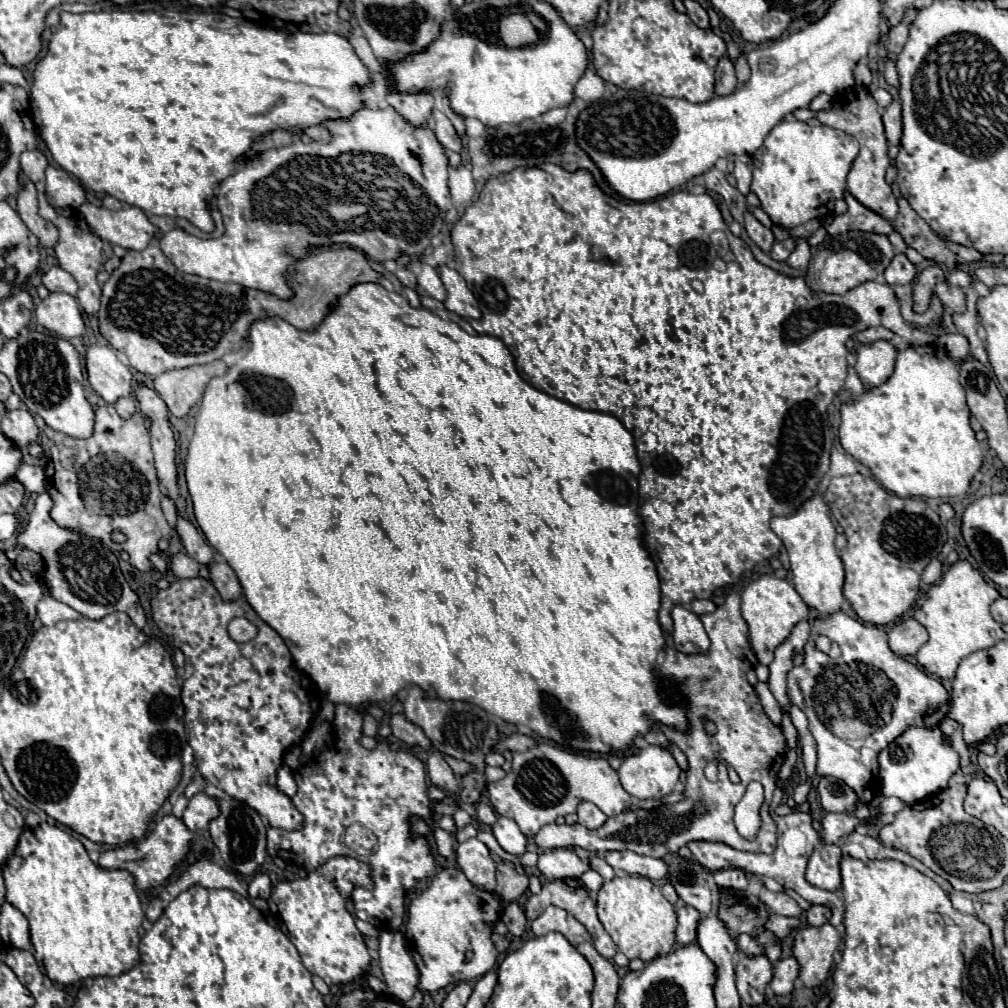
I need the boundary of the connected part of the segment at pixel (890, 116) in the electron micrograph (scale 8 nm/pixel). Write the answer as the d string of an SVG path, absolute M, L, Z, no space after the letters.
M894 100L894 102L884 110L882 120L884 120L884 132L886 132L888 144L898 146L898 142L900 142L900 132L902 132L902 110L900 110L900 102Z

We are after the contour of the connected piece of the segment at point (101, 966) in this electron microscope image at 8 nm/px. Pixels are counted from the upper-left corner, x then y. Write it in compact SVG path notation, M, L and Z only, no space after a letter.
M42 822L36 828L26 828L12 858L8 858L2 868L6 900L30 922L34 956L50 980L58 984L74 984L84 978L118 976L120 972L138 964L138 942L141 939L138 930L142 926L144 912L136 894L134 876L128 870L100 868L90 860L80 840L48 822Z

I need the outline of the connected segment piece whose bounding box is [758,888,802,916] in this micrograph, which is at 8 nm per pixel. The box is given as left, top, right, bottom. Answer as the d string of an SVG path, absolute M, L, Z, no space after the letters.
M766 888L760 890L758 896L774 914L782 914L782 916L800 916L802 910L796 904L796 900L792 900L786 892L768 892Z

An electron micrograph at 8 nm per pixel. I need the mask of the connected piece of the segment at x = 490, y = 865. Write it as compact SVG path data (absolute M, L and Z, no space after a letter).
M470 838L456 848L458 866L462 868L464 876L480 890L494 892L496 888L496 864L490 856L490 850L478 840Z

